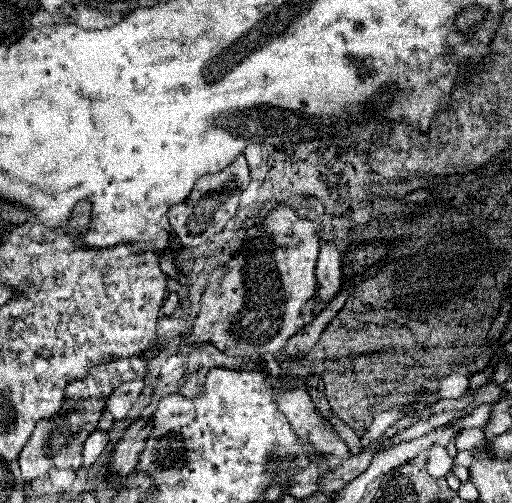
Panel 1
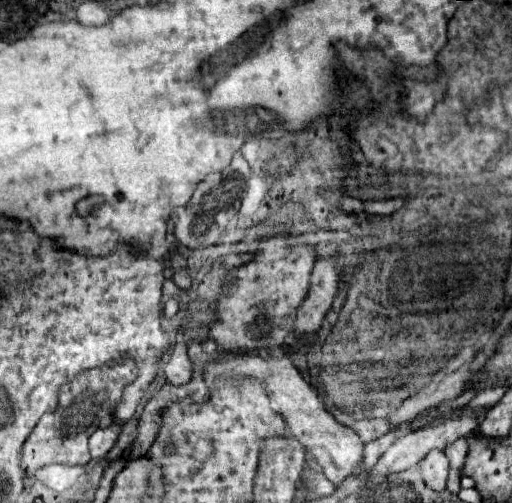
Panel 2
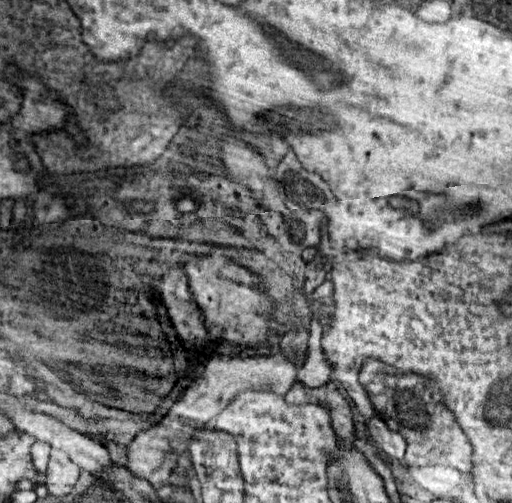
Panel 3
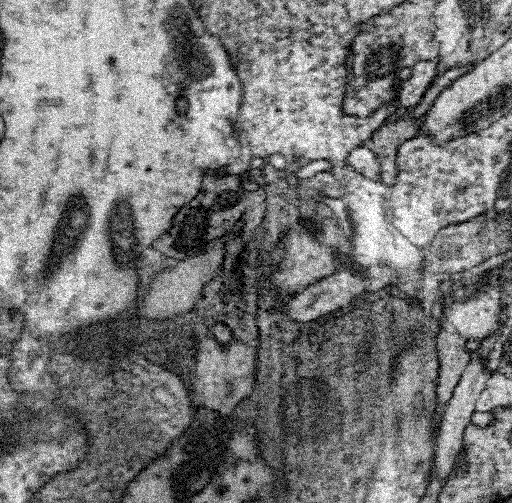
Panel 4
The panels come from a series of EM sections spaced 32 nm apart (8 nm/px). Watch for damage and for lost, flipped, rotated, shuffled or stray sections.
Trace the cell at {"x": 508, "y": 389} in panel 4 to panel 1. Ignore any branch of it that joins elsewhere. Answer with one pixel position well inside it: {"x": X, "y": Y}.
{"x": 439, "y": 466}

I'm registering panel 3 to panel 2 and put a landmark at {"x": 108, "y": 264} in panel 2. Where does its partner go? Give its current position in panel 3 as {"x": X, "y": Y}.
{"x": 387, "y": 265}

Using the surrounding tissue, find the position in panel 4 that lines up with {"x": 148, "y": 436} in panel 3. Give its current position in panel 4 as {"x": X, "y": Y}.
{"x": 450, "y": 315}

